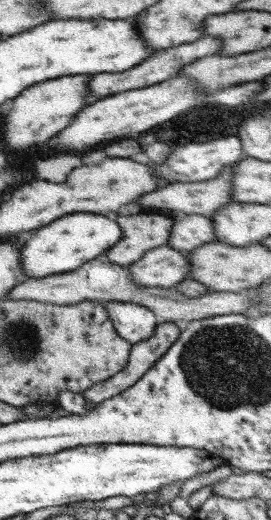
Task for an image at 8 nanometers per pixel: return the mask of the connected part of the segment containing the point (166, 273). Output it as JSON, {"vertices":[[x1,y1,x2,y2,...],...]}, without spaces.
{"vertices":[[168,245,155,248,127,267,135,284,149,287,174,288,190,275,188,253]]}

